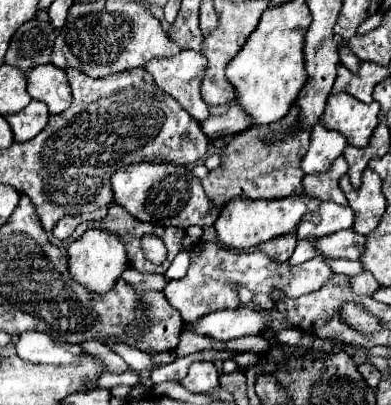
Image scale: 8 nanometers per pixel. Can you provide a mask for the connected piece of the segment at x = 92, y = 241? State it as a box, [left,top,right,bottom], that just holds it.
[66,229,128,295]

